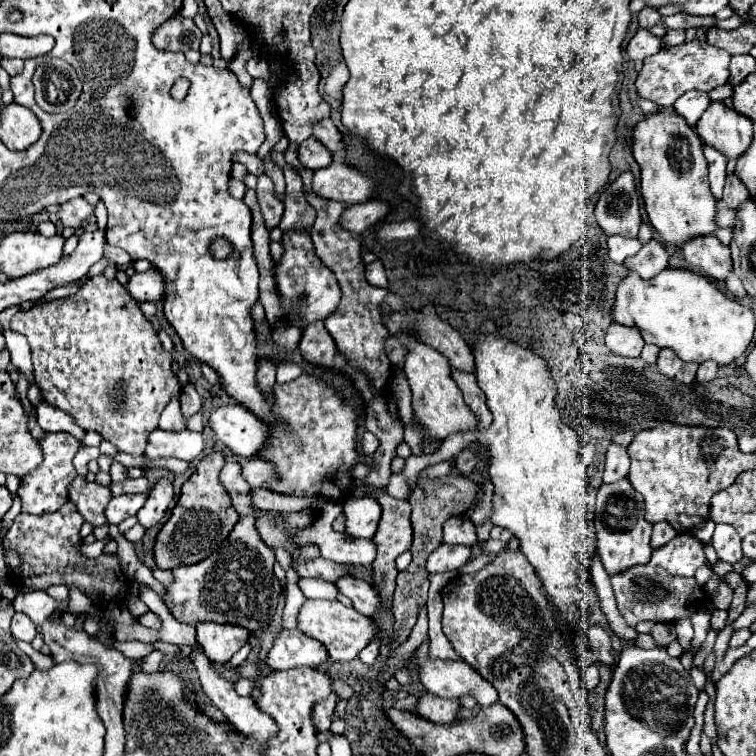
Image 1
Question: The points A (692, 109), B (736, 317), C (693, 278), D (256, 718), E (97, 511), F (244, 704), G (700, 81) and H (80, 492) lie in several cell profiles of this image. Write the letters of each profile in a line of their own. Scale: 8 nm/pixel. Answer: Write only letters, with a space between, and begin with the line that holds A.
A
B C
D F
E H
G

